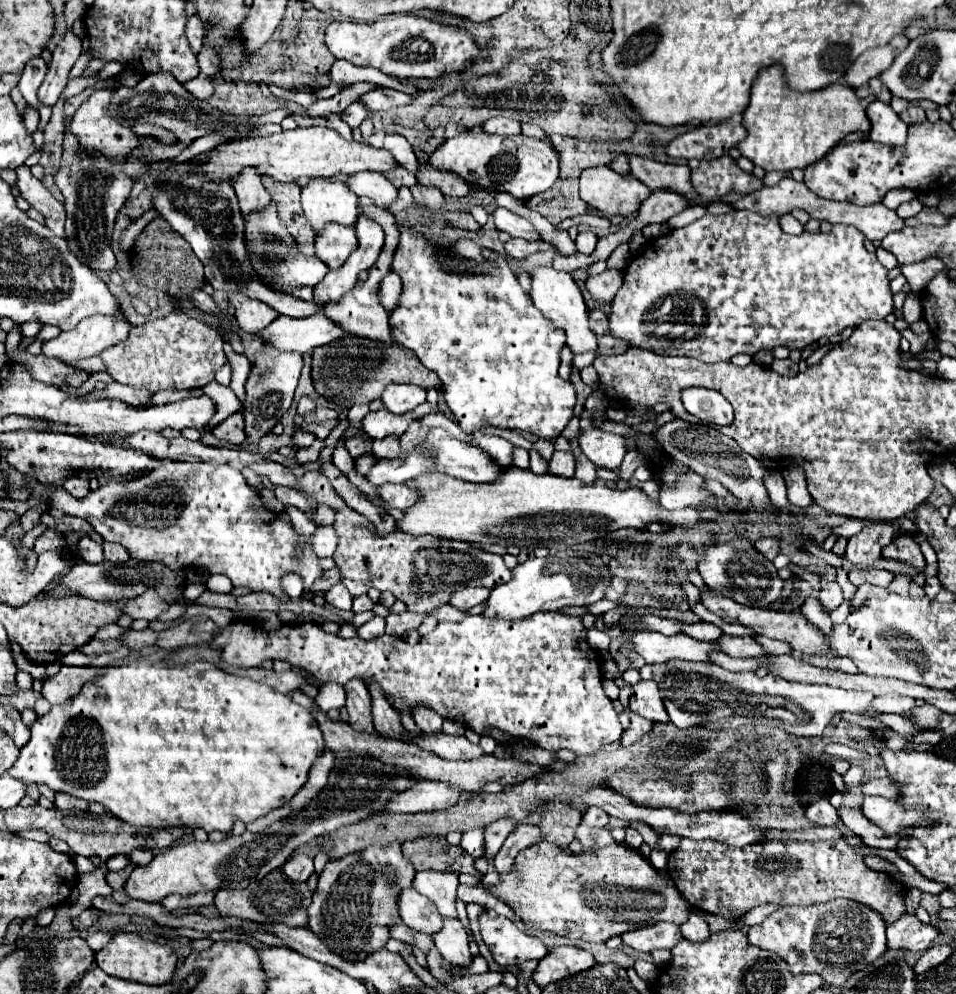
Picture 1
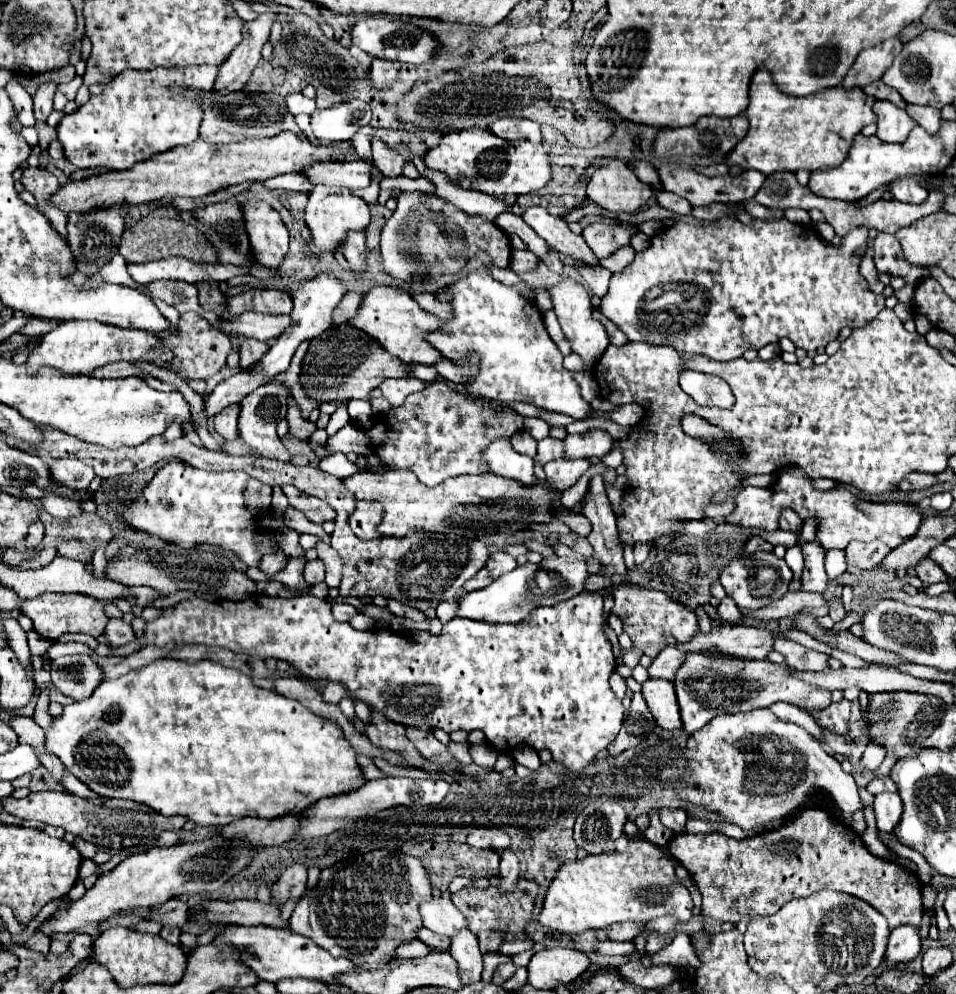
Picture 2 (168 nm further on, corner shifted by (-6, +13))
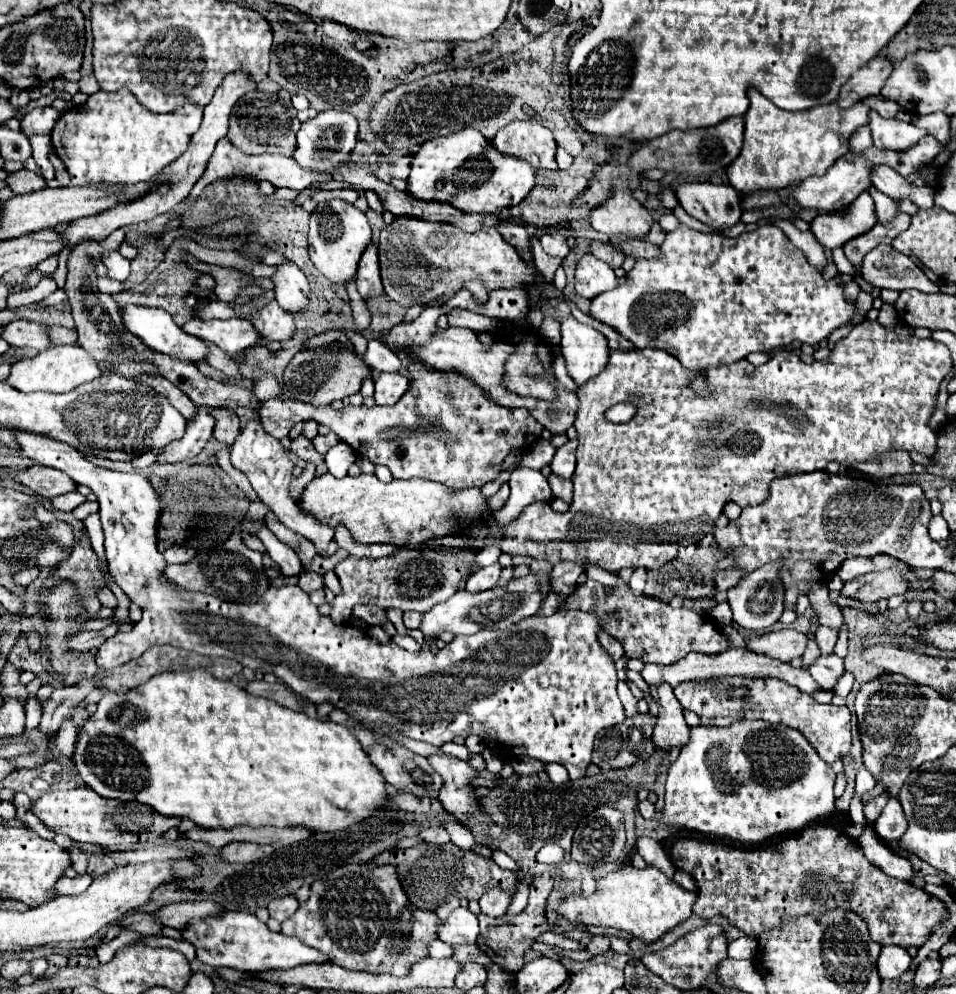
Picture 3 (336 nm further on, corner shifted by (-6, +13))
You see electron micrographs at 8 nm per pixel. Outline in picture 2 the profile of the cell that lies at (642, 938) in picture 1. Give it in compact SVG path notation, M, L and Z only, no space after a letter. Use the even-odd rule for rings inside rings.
M622 922L622 924L612 924L606 928L608 940L618 940L618 942L630 942L634 940L640 932L644 930L644 924L640 922Z

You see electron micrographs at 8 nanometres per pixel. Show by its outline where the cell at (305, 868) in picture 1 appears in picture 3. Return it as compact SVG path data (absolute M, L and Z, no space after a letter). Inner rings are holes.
M286 894L286 896L278 896L278 898L272 898L270 904L268 904L268 910L270 910L270 916L284 922L286 918L290 918L296 910L298 910L298 898L294 894Z

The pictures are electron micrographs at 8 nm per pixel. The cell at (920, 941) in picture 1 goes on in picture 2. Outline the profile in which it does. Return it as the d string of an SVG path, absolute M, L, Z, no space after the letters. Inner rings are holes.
M898 926L888 938L884 960L892 966L908 964L920 954L920 944L922 940L914 926Z

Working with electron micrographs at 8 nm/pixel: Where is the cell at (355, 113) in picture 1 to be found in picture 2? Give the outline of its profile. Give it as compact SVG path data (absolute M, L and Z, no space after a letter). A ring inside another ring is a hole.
M362 100L342 102L338 106L316 110L312 114L312 138L320 142L350 140L358 128L370 122L370 106Z

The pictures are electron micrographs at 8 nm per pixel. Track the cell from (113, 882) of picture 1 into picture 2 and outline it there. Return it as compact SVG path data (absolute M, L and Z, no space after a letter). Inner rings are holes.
M78 838L74 843L84 859L92 859L98 852L98 847L90 842Z

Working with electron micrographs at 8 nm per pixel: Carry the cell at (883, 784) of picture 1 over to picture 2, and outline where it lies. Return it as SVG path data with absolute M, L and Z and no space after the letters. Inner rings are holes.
M872 778L872 782L866 786L866 790L876 796L880 792L896 792L896 784L890 778Z

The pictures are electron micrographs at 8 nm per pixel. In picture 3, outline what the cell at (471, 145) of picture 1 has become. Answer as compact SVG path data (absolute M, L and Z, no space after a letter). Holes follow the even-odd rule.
M476 128L424 142L414 154L408 192L420 200L440 200L464 212L494 214L520 204L536 186L536 170L524 158L500 154Z

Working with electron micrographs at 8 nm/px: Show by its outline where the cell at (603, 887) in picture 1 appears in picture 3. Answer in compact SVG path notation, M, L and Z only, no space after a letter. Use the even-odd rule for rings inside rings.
M620 864L608 870L596 884L594 894L588 898L582 892L572 892L560 898L556 914L572 924L582 926L610 926L620 928L644 942L660 938L664 932L672 930L692 914L692 904L696 900L694 892L684 890L674 880L670 880L662 870L648 864L646 868L636 868L632 864Z

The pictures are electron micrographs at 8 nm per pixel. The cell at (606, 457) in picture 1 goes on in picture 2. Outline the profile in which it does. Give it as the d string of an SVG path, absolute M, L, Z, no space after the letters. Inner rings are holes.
M588 430L584 434L568 434L564 438L564 458L602 458L612 450L614 438L604 430Z

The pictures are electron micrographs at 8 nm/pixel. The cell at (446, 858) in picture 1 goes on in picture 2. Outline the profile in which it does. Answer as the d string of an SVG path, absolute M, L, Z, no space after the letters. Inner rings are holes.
M424 842L424 844L416 844L410 846L406 844L402 848L404 854L410 854L414 858L420 858L420 862L424 864L424 868L428 870L428 878L432 888L446 892L452 878L456 876L464 876L464 878L492 878L498 874L498 864L500 864L500 856L492 850L478 850L472 848L468 844L456 844L456 842Z

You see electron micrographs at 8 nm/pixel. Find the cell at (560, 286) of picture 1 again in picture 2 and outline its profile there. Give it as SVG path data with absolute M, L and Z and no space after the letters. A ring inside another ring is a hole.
M562 278L562 282L554 288L550 288L550 296L554 302L554 312L558 316L558 322L562 326L562 332L566 340L572 344L572 352L576 352L586 366L596 366L604 350L608 348L608 334L600 322L592 318L592 306L590 296L582 284L578 284L574 278Z

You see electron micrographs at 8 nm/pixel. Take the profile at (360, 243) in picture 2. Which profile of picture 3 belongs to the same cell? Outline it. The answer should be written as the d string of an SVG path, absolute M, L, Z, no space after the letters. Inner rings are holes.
M370 244L360 262L358 262L358 274L356 274L356 286L360 296L378 296L382 294L382 282L380 282L380 270L378 270L378 250L374 244Z

